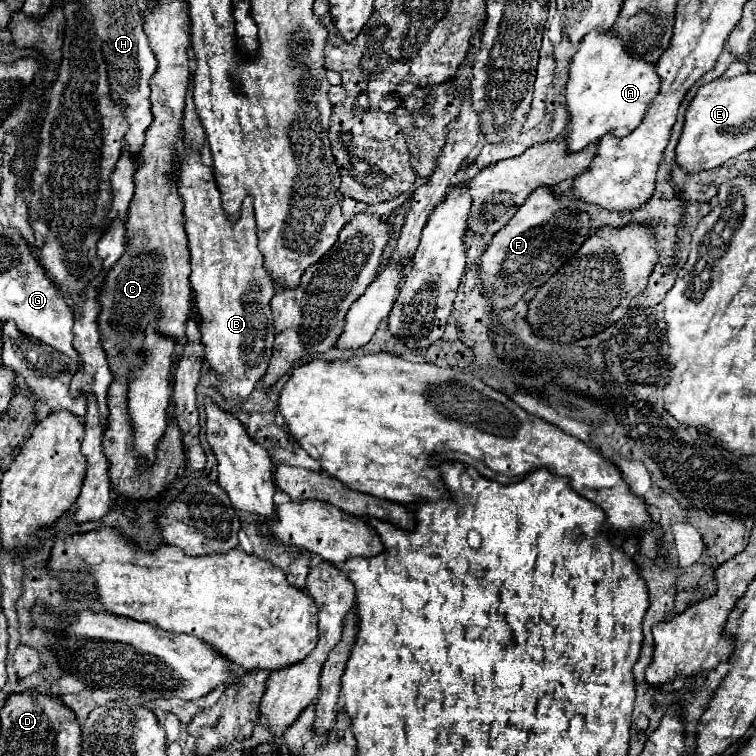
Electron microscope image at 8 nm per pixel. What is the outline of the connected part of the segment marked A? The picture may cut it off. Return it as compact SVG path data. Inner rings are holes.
M615 28L589 32L569 66L567 108L571 112L569 150L577 152L591 142L597 142L607 132L627 136L633 132L659 92L659 76L655 64L639 56L631 56Z

